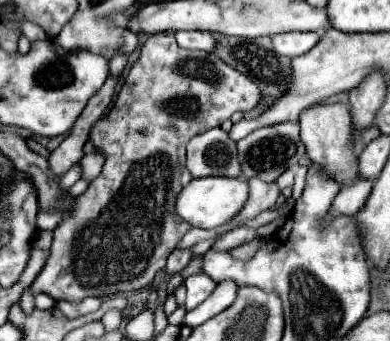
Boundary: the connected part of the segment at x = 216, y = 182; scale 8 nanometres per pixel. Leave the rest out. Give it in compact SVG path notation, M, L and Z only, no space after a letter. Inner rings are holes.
M223 176L197 178L197 180L193 178L189 186L185 186L177 196L175 210L177 210L177 216L189 222L191 226L209 230L229 222L229 218L233 218L247 202L247 194L249 194L249 184L247 180L241 180L241 178L223 178Z

